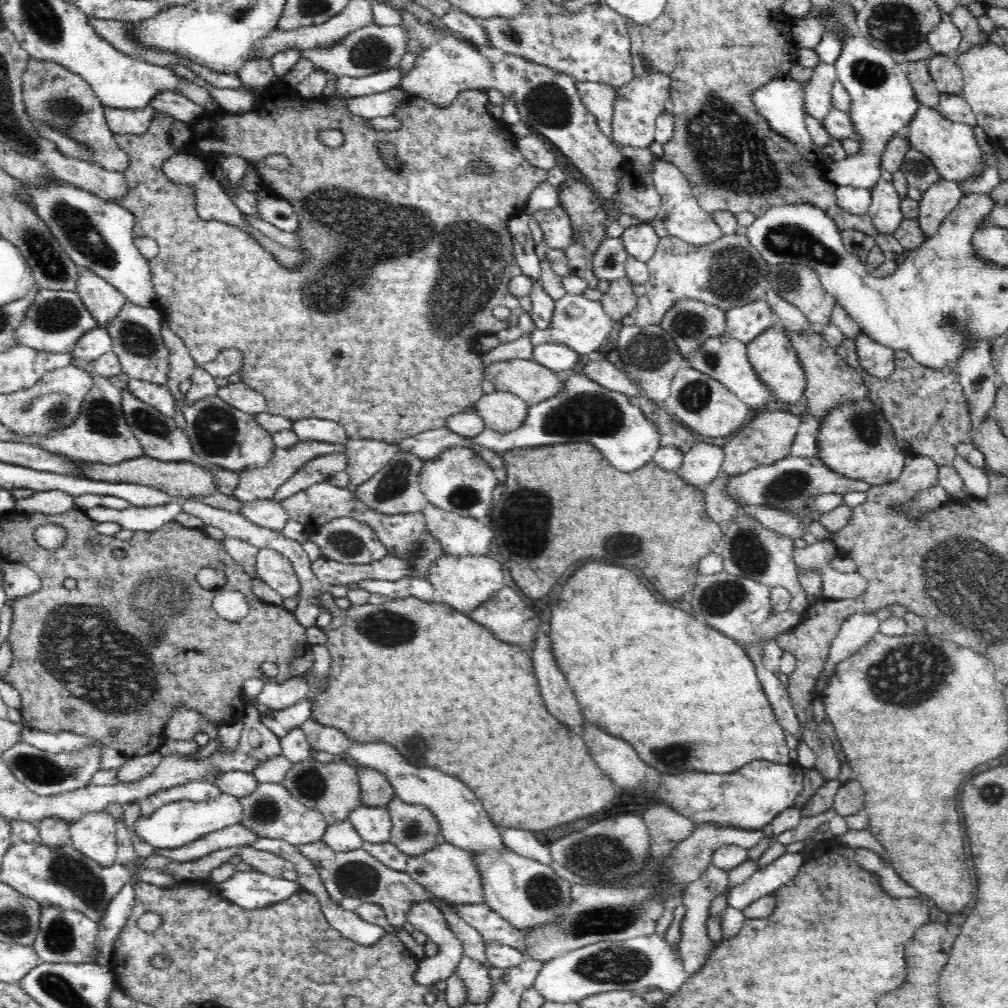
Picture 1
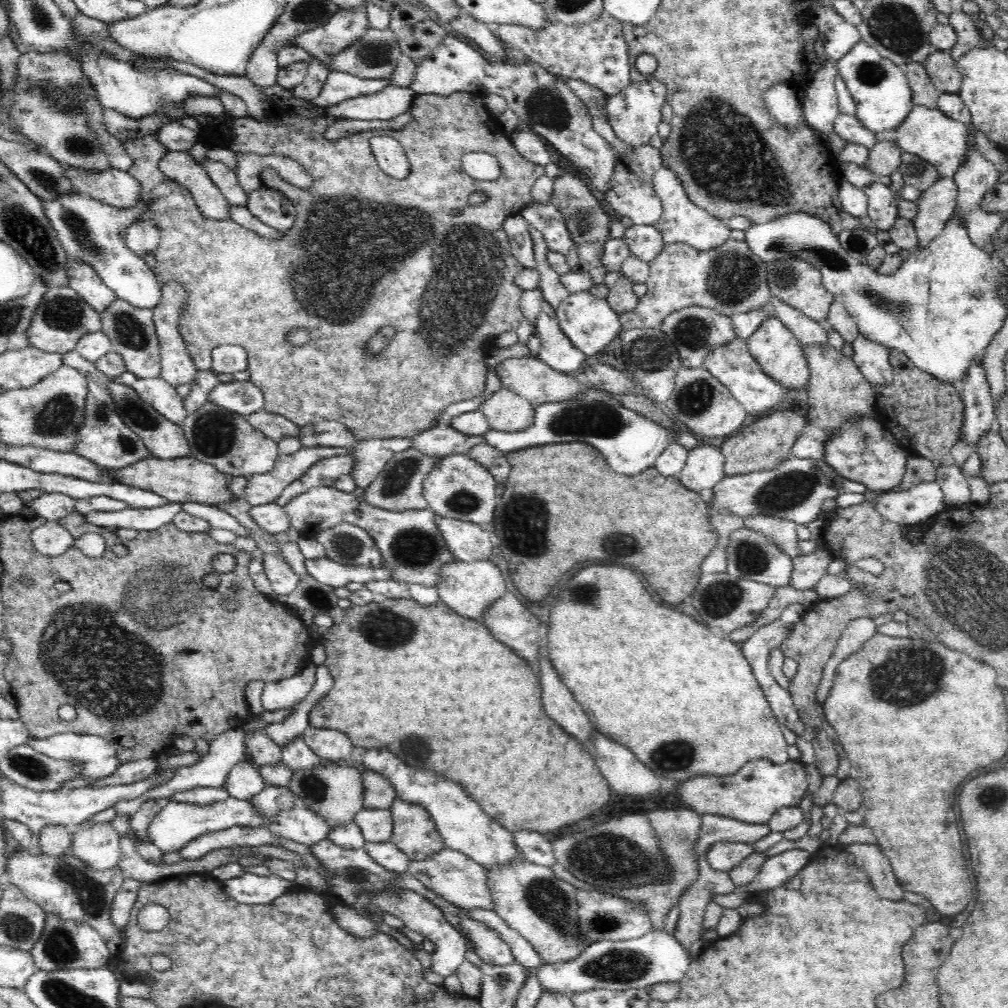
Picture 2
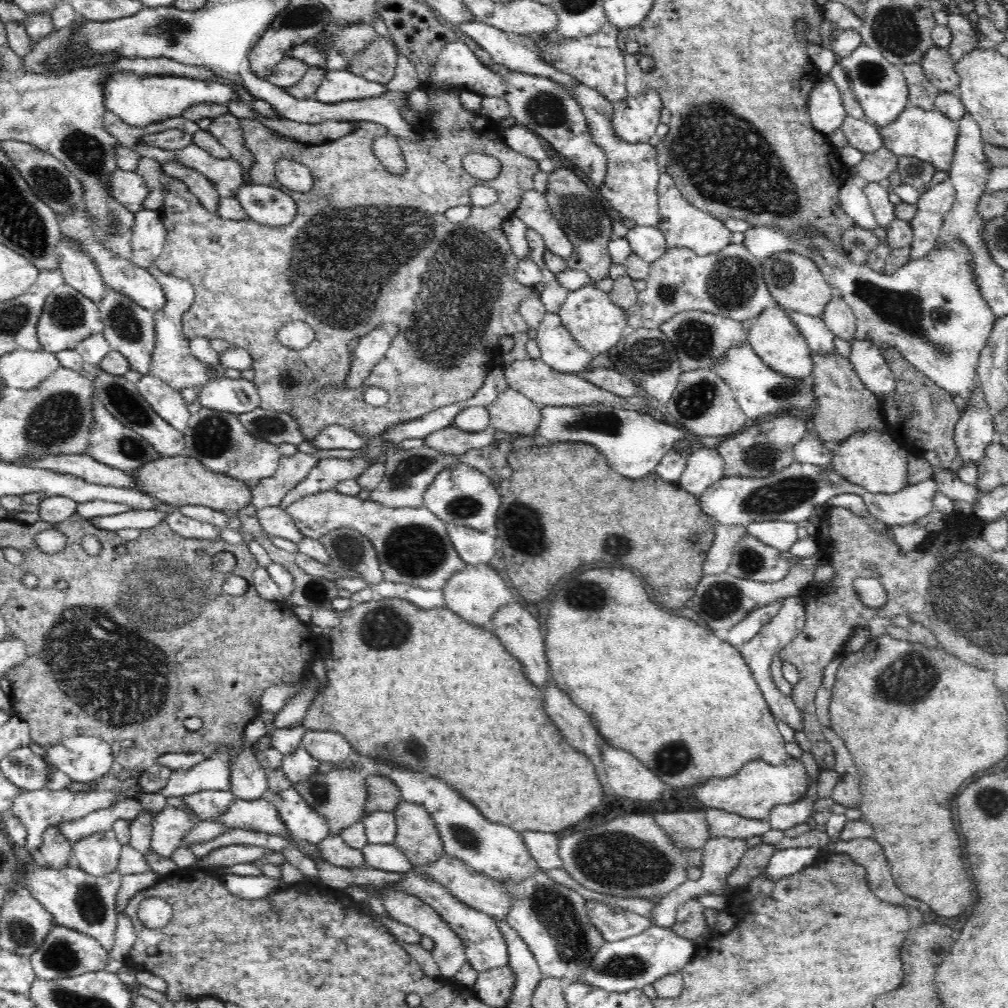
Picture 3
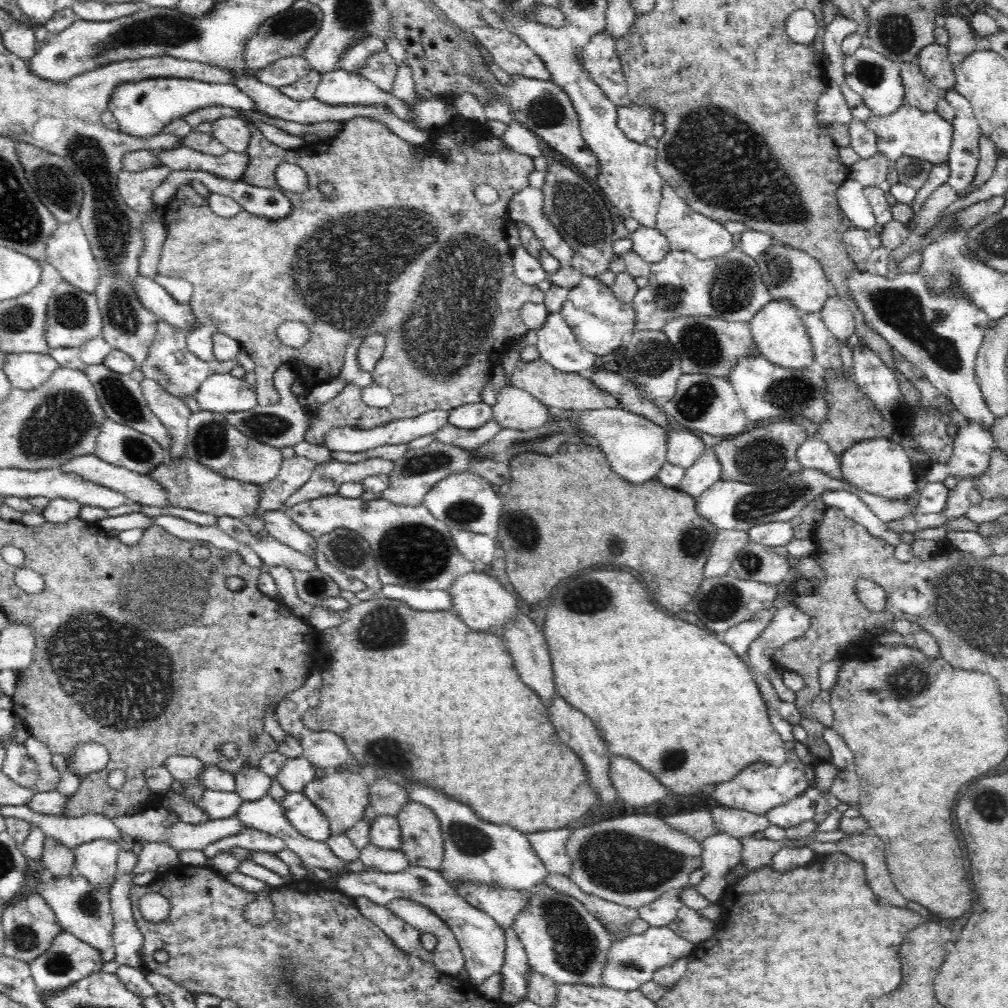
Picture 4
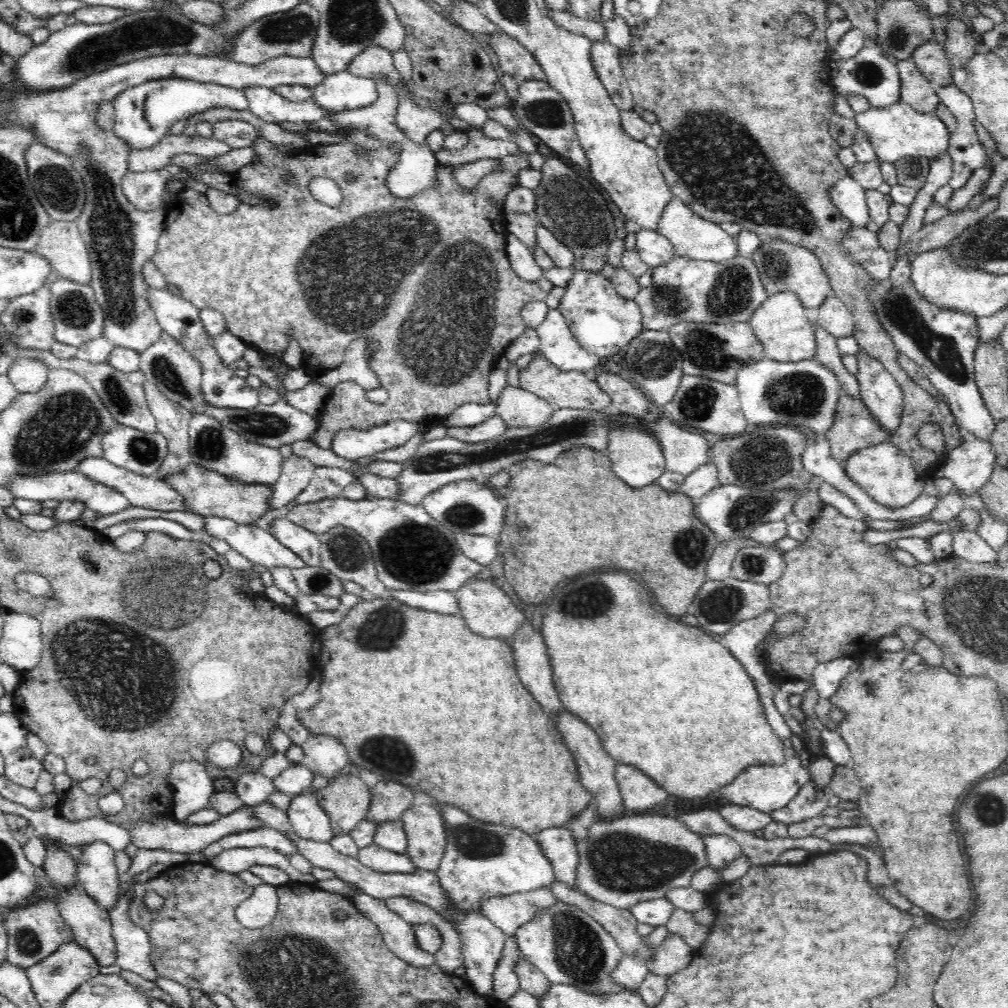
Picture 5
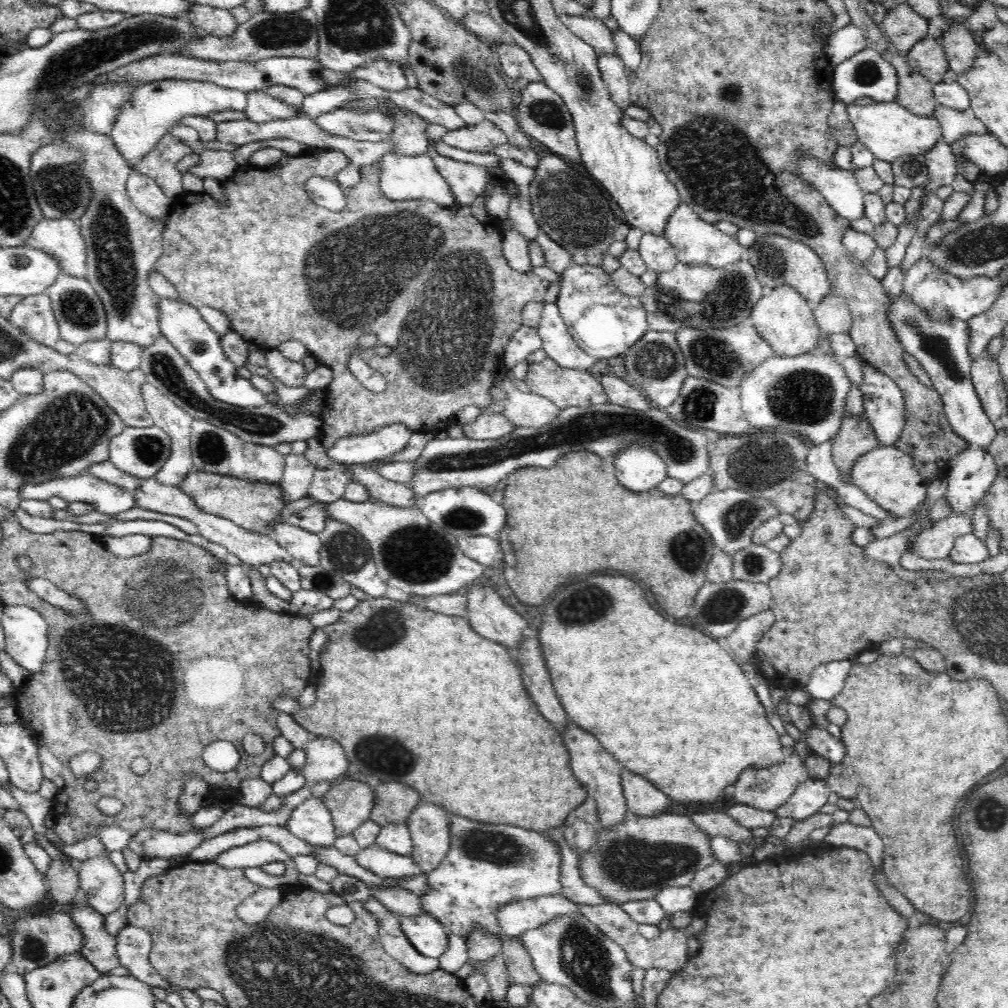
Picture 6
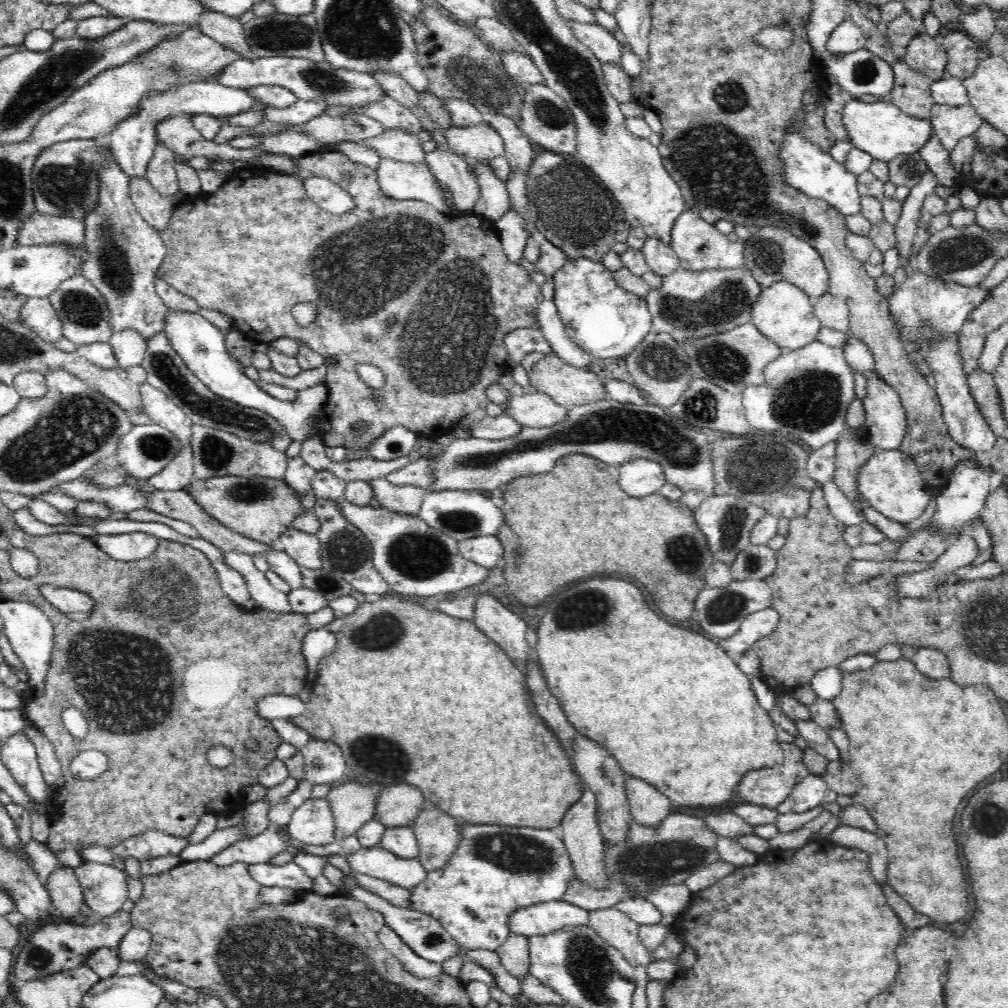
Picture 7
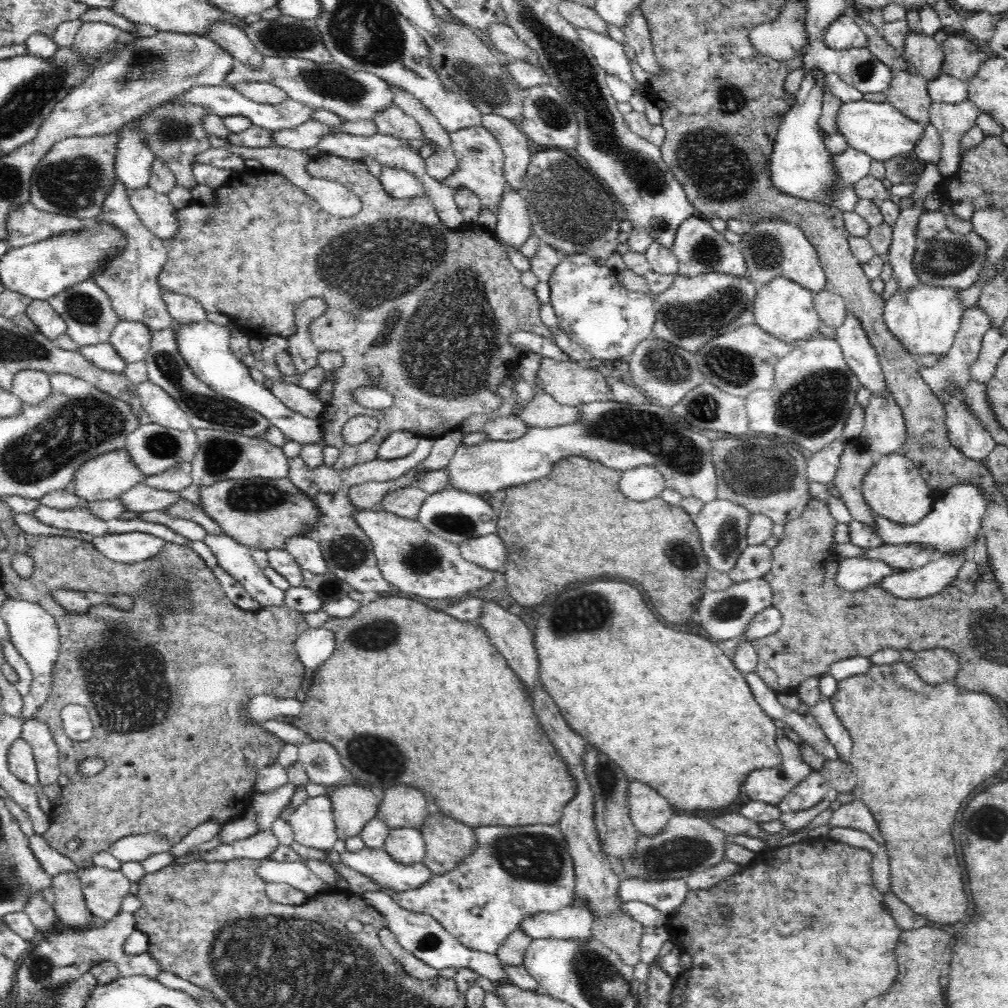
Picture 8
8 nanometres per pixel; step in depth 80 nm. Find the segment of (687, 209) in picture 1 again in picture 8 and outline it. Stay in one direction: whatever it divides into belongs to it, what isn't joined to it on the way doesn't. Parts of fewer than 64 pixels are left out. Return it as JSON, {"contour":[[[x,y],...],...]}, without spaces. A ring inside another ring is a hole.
{"contour":[[[699,214],[690,216],[684,220],[676,232],[672,250],[677,254],[679,261],[679,273],[684,277],[694,277],[698,274],[716,272],[730,274],[732,277],[749,278],[747,265],[741,248],[738,244],[731,244],[726,241],[723,233],[712,228],[708,219]]]}

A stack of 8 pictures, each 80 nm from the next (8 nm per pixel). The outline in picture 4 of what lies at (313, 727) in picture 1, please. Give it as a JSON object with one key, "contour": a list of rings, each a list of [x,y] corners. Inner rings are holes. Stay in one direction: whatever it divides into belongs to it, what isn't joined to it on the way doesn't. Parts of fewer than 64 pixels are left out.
{"contour":[[[307,731],[301,738],[301,746],[306,761],[327,773],[344,769],[352,761],[344,739],[332,732]]]}

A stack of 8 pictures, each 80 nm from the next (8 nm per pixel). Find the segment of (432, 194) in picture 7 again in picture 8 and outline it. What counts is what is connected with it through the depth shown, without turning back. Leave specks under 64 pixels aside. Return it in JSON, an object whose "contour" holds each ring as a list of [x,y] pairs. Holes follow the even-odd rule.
{"contour":[[[384,166],[379,179],[386,192],[394,198],[405,199],[415,196],[428,198],[423,182],[420,182],[411,172]]]}

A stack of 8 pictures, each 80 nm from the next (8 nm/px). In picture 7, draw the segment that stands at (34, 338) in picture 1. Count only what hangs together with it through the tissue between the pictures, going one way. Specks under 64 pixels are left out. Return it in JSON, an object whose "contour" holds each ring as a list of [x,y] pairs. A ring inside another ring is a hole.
{"contour":[[[82,274],[66,280],[49,300],[63,323],[64,338],[77,347],[93,343],[109,343],[113,329],[107,301],[94,284]]]}

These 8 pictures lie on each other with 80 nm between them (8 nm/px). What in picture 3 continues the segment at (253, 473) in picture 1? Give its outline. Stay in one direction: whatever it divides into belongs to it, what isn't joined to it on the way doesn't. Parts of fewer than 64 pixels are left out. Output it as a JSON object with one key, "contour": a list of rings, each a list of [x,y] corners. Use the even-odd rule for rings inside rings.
{"contour":[[[366,447],[358,450],[318,450],[314,454],[298,451],[289,457],[281,456],[274,475],[251,483],[252,502],[257,510],[266,506],[280,506],[282,499],[310,474],[318,461],[327,458],[358,458],[366,455]]]}

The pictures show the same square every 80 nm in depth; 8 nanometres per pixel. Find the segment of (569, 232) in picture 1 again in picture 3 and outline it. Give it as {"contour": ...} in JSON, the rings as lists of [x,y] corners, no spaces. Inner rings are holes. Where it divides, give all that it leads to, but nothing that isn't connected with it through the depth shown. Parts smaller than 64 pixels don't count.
{"contour":[[[535,188],[528,190],[521,196],[513,215],[523,220],[529,229],[538,232],[550,252],[568,261],[574,251],[573,244],[552,214],[545,194],[536,191]]]}

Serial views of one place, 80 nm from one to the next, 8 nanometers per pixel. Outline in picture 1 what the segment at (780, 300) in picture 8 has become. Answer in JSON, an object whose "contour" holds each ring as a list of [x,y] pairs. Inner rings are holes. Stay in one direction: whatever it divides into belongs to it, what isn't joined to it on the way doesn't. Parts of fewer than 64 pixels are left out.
{"contour":[[[774,326],[747,344],[747,355],[760,381],[770,389],[772,402],[795,404],[804,401],[806,375],[785,328]]]}

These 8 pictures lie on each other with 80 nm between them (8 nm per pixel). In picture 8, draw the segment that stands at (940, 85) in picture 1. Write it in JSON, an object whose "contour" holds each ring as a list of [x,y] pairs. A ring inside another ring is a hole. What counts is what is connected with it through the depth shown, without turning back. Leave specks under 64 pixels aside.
{"contour":[[[919,30],[908,33],[901,55],[906,59],[913,74],[918,74],[928,82],[942,75],[944,51],[941,45],[934,41],[934,37]]]}

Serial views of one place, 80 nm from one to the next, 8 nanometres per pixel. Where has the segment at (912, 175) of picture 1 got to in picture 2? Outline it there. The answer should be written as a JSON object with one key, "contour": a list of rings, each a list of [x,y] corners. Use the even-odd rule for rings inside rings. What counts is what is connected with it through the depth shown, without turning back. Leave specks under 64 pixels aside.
{"contour":[[[909,152],[901,154],[901,163],[897,171],[902,174],[906,185],[912,185],[921,191],[925,191],[941,178],[935,166]]]}

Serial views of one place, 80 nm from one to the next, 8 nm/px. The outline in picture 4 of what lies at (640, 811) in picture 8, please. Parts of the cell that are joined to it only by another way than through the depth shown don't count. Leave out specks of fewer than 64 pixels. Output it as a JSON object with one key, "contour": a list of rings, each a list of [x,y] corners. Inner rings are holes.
{"contour":[[[611,755],[609,776],[617,798],[626,806],[650,806],[666,798],[666,788],[648,770],[628,758]]]}

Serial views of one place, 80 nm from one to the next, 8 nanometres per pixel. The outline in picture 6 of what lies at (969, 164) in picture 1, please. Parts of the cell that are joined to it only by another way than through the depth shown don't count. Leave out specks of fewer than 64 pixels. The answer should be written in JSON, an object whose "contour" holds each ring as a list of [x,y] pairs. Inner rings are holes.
{"contour":[[[897,102],[873,103],[868,106],[850,103],[847,105],[849,121],[859,140],[875,156],[892,162],[905,154],[926,154],[942,141],[942,129],[934,116],[912,114]]]}

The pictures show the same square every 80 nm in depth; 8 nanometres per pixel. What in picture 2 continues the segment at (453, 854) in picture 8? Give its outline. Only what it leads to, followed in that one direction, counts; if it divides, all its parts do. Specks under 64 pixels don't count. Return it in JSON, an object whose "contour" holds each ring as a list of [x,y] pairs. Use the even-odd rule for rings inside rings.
{"contour":[[[396,798],[391,807],[393,834],[391,841],[414,860],[426,860],[440,852],[444,841],[432,821],[431,815],[422,807]]]}

